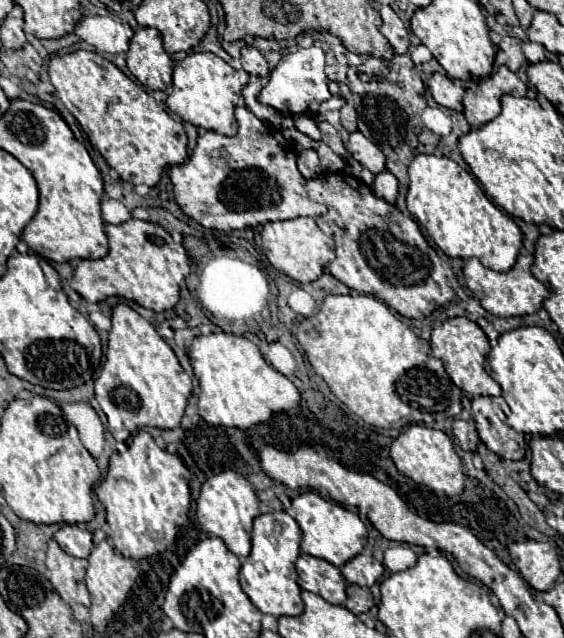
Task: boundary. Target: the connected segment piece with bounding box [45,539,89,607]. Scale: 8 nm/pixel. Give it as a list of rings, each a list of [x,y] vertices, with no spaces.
[[[53,539],[49,541],[47,549],[47,561],[45,561],[51,577],[51,585],[57,589],[57,593],[67,601],[67,603],[81,603],[89,605],[89,593],[85,587],[85,569],[87,561],[85,559],[75,559],[67,555]]]

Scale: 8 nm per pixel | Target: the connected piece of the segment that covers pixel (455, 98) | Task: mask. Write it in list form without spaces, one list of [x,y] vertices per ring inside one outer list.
[[[433,73],[433,77],[429,79],[429,91],[441,107],[447,107],[453,111],[463,111],[463,103],[461,103],[463,87],[455,81],[451,81],[447,75]]]

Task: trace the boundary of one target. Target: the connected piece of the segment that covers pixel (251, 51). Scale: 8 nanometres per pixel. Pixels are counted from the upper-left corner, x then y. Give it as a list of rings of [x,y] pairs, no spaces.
[[[243,47],[241,49],[241,59],[243,59],[243,69],[249,75],[259,75],[259,77],[267,77],[269,75],[267,61],[255,47]]]

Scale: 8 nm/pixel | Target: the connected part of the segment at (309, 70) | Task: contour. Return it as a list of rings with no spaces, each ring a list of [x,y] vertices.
[[[313,45],[307,49],[297,49],[285,57],[281,57],[279,65],[271,71],[269,83],[261,89],[257,101],[277,109],[283,115],[307,115],[315,117],[317,109],[323,101],[331,99],[327,89],[327,75],[325,75],[325,53],[321,47]]]

